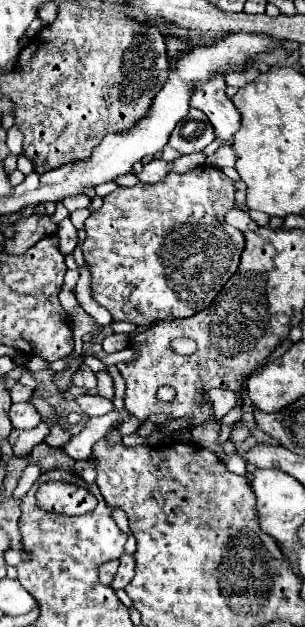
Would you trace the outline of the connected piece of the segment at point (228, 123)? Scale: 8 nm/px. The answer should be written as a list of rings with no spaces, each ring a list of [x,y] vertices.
[[[224,76],[212,78],[212,82],[200,86],[200,90],[192,94],[190,106],[202,110],[208,116],[210,124],[214,126],[216,138],[224,146],[232,146],[234,134],[240,128],[240,112],[234,108],[234,104],[226,96]]]

